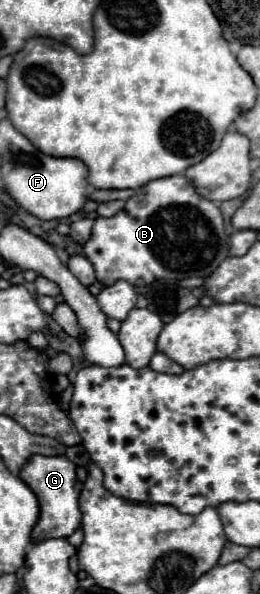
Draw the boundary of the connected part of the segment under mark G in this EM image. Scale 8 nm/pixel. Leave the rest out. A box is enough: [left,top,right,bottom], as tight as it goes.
[19,455,81,541]

